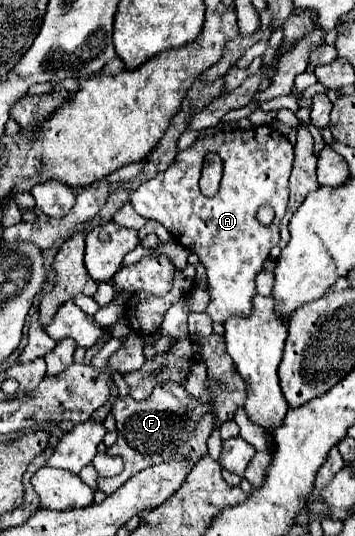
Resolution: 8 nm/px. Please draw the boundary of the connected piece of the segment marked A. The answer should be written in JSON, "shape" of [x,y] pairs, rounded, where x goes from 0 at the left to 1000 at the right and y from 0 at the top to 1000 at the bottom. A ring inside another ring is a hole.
{"shape":[[[763,233],[645,241],[572,252],[566,259],[549,263],[544,274],[504,282],[493,300],[459,323],[442,323],[431,334],[397,341],[369,360],[369,382],[392,401],[448,412],[487,438],[499,453],[561,476],[589,517],[583,539],[594,547],[594,565],[583,573],[583,584],[606,603],[634,603],[645,591],[701,591],[713,580],[713,554],[724,550],[718,517],[741,506],[763,461],[786,453],[786,416],[803,401],[814,375],[820,312],[825,312],[825,271],[808,271],[808,256],[775,244]],[[583,285],[611,285],[628,300],[628,334],[617,360],[606,368],[577,368],[561,356],[561,330]],[[735,382],[758,382],[775,390],[775,409],[758,424],[735,420],[718,409],[718,397]]]}

